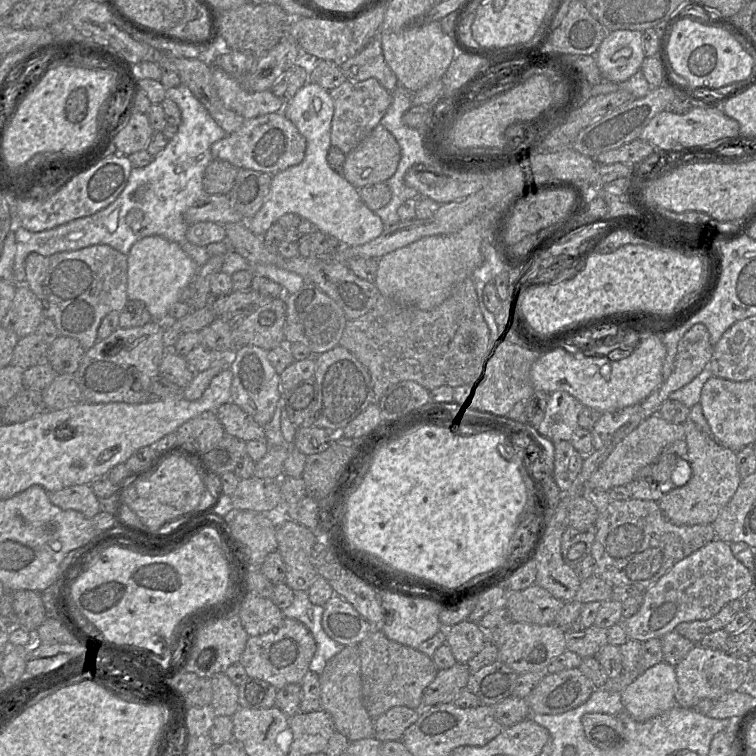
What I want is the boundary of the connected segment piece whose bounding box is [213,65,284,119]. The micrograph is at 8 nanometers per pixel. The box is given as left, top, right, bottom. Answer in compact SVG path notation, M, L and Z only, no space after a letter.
M213 65L213 79L218 96L227 109L241 115L244 119L263 116L282 111L284 102L271 89L247 91L233 76Z

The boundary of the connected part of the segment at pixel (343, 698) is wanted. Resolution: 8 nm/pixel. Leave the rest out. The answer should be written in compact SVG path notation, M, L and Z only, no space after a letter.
M357 645L344 646L326 664L320 676L321 709L333 719L335 730L350 742L374 735L374 720L368 714L362 700L361 661Z

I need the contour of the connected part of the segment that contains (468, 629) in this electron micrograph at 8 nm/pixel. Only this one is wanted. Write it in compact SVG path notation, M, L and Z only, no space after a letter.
M470 619L444 629L446 629L446 643L460 664L466 664L476 656L488 639L488 633L479 623Z

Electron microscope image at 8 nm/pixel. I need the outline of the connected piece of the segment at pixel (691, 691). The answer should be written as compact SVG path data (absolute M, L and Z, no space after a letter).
M695 644L685 658L675 666L676 704L684 708L693 708L703 699L719 698L724 694L743 688L743 684L750 677L752 661L731 656L721 649L711 649Z

